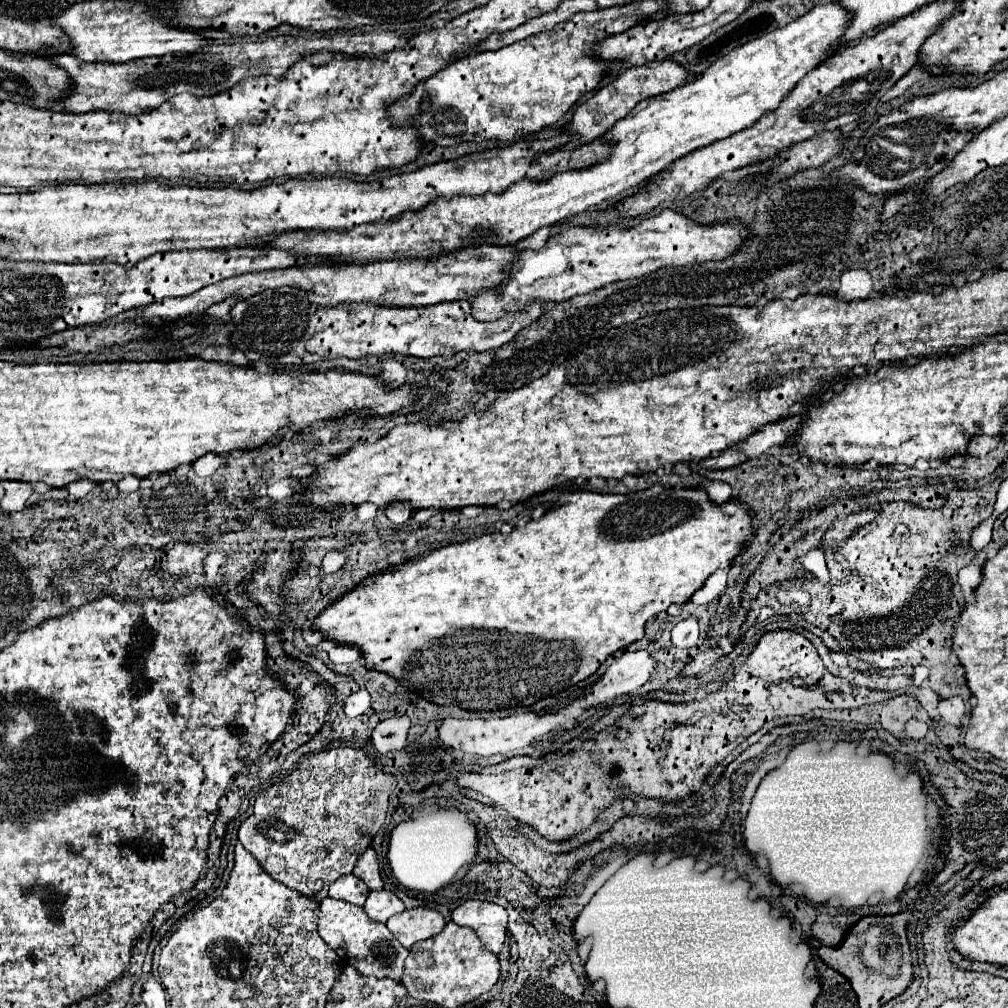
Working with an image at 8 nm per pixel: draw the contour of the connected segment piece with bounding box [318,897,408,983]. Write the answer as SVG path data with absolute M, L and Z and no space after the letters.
M326 897L320 903L318 933L348 965L356 967L362 975L378 977L378 979L388 977L394 983L400 983L400 979L404 975L404 961L408 957L408 949L404 949L400 943L396 943L396 939L388 931L388 927L384 923L372 921L362 907Z

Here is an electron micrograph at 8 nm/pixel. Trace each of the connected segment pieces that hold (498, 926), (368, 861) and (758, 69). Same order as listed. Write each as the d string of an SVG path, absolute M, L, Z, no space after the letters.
M470 899L452 911L452 921L456 925L470 927L480 937L484 947L496 955L506 939L506 917L504 907L478 899Z
M368 847L356 867L354 867L354 875L360 877L370 889L382 889L382 877L380 877L380 867L378 867L378 859L376 859L376 853L372 847Z
M828 3L824 7L814 7L808 11L804 17L788 23L788 27L770 31L768 35L762 35L760 39L748 41L736 49L732 49L728 55L720 57L714 61L706 73L690 77L686 85L672 89L660 97L644 99L644 103L638 103L632 109L632 115L628 119L620 119L616 127L604 137L606 143L612 145L610 155L584 169L572 169L564 173L556 173L550 179L536 181L536 179L522 179L512 183L504 193L500 195L484 195L484 197L464 197L456 195L452 199L436 199L430 205L422 207L420 211L406 211L400 217L392 221L376 221L368 224L361 224L350 231L286 231L278 235L276 239L268 243L258 243L254 247L270 251L270 249L280 249L288 253L308 253L314 257L326 257L330 265L364 265L364 263L376 263L376 261L390 261L390 259L422 259L422 261L436 261L444 253L456 253L460 249L468 247L478 247L482 243L490 245L514 245L520 239L536 233L544 225L554 225L560 219L584 213L588 209L594 209L602 201L626 191L628 187L638 185L644 179L650 179L664 171L668 165L674 161L682 159L684 155L706 147L714 141L720 141L724 137L734 135L740 129L750 127L756 123L762 115L774 111L778 103L796 87L796 83L812 71L812 67L820 65L826 57L832 55L832 49L836 47L838 39L844 35L846 27L850 25L850 13L842 9L838 3Z

